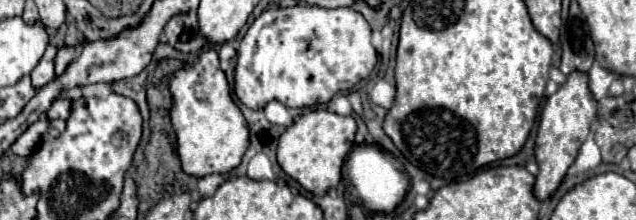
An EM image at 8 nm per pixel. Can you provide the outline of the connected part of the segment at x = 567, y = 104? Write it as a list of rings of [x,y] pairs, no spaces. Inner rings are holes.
[[[570,73],[566,77],[566,83],[554,95],[546,99],[542,115],[540,115],[536,147],[534,147],[540,173],[536,175],[536,183],[532,187],[534,197],[538,201],[546,201],[552,193],[556,193],[568,167],[576,159],[578,147],[590,133],[590,125],[594,119],[596,119],[596,103],[590,97],[588,77],[584,73]]]

